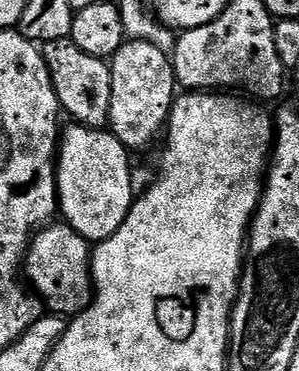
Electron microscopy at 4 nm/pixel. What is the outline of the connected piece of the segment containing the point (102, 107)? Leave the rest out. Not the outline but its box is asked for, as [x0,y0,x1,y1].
[42,38,111,130]

